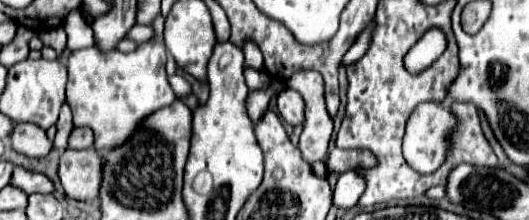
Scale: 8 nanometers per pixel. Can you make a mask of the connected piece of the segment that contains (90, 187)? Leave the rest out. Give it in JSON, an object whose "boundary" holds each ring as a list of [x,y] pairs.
{"boundary":[[[65,150],[59,158],[57,176],[69,198],[97,198],[101,182],[101,158],[95,150]]]}

